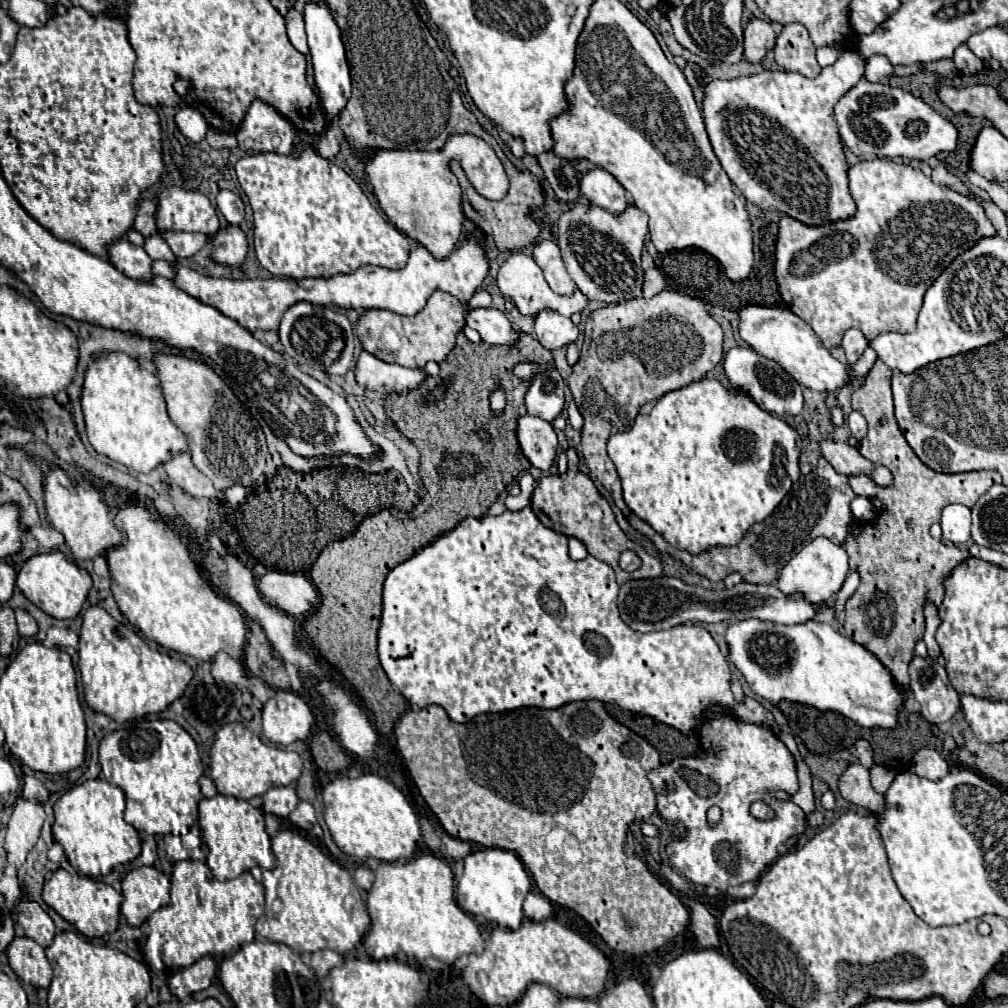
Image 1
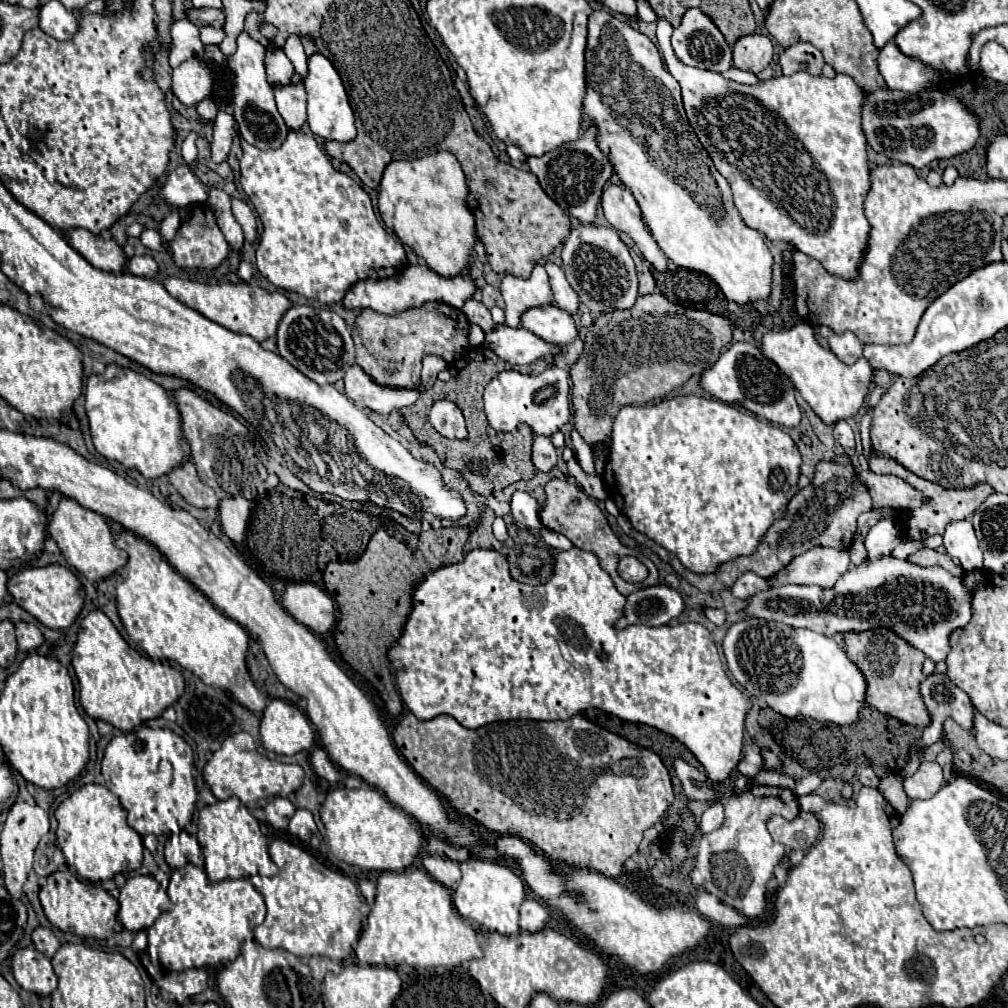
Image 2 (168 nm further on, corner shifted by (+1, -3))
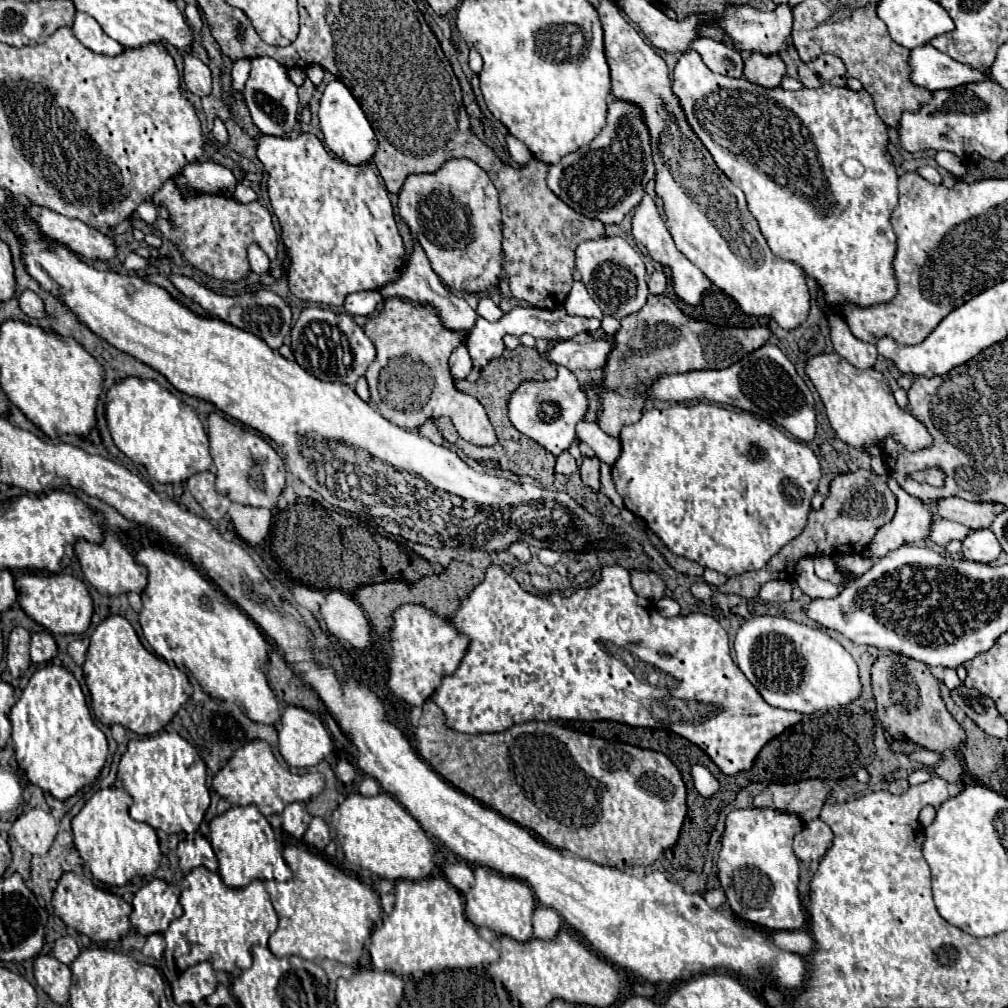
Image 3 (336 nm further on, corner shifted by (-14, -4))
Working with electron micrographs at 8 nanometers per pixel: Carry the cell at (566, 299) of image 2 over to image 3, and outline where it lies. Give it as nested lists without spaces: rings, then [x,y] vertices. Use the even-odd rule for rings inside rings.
[[[574,281],[572,285],[572,291],[564,303],[564,309],[568,315],[574,315],[574,317],[596,317],[596,319],[602,319],[602,311],[600,307],[594,303],[594,299],[588,295],[586,287],[582,281]]]

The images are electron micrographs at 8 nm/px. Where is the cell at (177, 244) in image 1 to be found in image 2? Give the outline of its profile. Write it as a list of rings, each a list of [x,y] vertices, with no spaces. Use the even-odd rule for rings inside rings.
[[[147,228],[147,230],[141,234],[141,242],[143,242],[147,248],[151,248],[151,250],[159,250],[159,252],[167,252],[167,250],[169,250],[169,246],[167,246],[165,240],[161,238],[161,234],[159,234],[157,230],[153,230],[153,228]]]

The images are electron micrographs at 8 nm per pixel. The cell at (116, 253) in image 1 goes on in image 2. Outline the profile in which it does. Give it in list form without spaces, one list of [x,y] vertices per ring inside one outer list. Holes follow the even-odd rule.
[[[73,228],[69,230],[69,244],[73,244],[73,248],[77,248],[77,252],[99,270],[121,274],[127,268],[129,258],[113,238],[95,236],[85,228]]]

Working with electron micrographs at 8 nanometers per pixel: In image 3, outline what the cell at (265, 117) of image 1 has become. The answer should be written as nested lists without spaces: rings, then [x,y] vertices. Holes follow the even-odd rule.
[[[256,57],[252,59],[252,69],[250,77],[244,85],[244,99],[248,103],[248,109],[252,113],[254,125],[264,133],[264,135],[274,135],[274,137],[286,137],[294,131],[296,127],[296,111],[298,111],[298,87],[292,83],[288,77],[288,71],[284,65],[280,65],[272,57]]]

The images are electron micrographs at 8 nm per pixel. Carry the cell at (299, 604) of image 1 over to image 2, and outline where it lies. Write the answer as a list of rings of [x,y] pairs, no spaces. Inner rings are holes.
[[[311,582],[287,584],[279,594],[279,600],[295,620],[317,634],[329,632],[337,622],[333,598]]]

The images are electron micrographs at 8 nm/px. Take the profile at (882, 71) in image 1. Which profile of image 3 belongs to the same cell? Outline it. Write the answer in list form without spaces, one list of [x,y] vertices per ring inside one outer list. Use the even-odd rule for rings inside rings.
[[[932,45],[912,49],[910,53],[912,81],[930,91],[954,89],[968,83],[980,83],[990,79],[990,69],[974,69],[966,63],[954,61],[950,55],[938,51]]]

